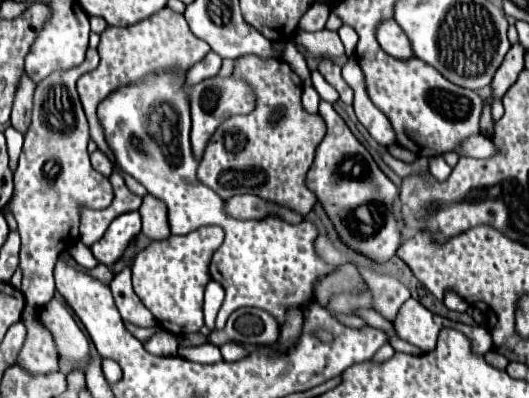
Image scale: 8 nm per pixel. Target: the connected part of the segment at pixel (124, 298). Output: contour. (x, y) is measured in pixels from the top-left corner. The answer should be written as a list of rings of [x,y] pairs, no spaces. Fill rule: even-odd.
[[[124,268],[122,272],[116,274],[116,278],[110,282],[110,290],[114,294],[118,312],[122,314],[122,320],[126,324],[134,326],[154,326],[156,318],[152,312],[140,302],[140,298],[132,290],[130,282],[130,268]]]

